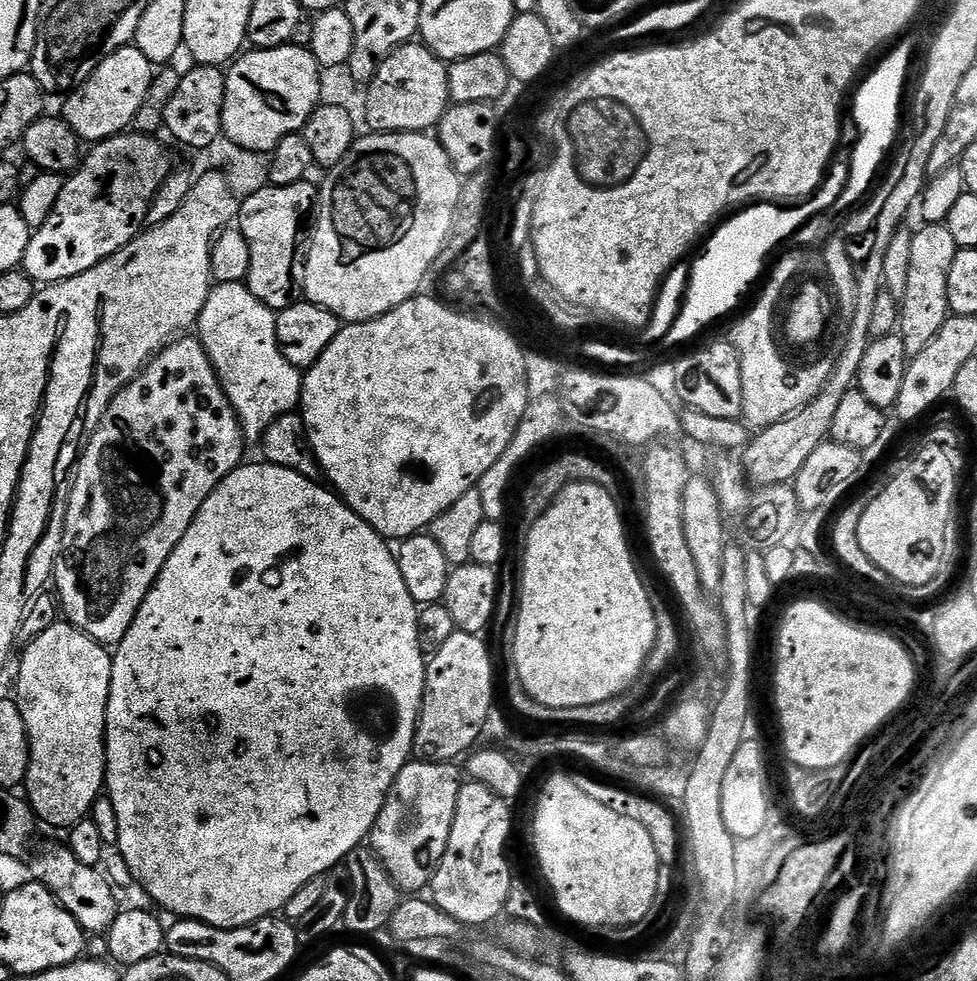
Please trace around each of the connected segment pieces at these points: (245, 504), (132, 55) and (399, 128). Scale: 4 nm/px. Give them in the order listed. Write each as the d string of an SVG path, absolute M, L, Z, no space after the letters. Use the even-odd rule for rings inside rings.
M259 462L260 464L241 463L239 468L226 477L211 494L202 502L196 516L190 522L187 530L180 535L180 540L172 548L172 553L165 560L156 583L149 588L144 600L140 603L140 609L132 619L131 626L120 643L115 645L112 656L112 673L108 686L108 705L104 718L104 787L109 802L114 808L114 818L117 822L115 847L120 848L120 856L128 867L128 872L144 887L144 892L156 904L161 904L171 915L176 918L187 918L189 920L201 920L215 928L241 928L247 924L253 924L259 920L266 920L283 913L286 902L290 902L296 891L306 882L321 879L331 870L335 864L343 865L345 860L356 848L361 847L369 839L374 822L382 810L382 806L388 797L390 786L394 778L409 763L413 755L412 743L416 733L416 724L420 720L420 704L424 700L424 670L426 667L426 654L420 649L420 613L414 598L410 598L410 590L406 590L406 582L402 582L402 570L398 570L393 549L385 537L374 531L365 520L349 508L335 491L329 490L323 483L304 477L302 473L283 468L282 466ZM352 688L384 688L392 692L396 699L396 705L400 707L400 729L397 730L387 746L373 746L366 742L366 737L352 725L348 720L348 712L344 712L344 700L348 700L348 692Z
M125 46L114 50L101 59L92 69L87 80L77 83L67 93L62 119L76 131L84 142L109 140L132 128L132 119L138 114L142 102L152 85L154 66L135 46Z
M423 43L402 44L381 60L366 91L364 116L372 132L428 132L439 125L450 107L448 64Z

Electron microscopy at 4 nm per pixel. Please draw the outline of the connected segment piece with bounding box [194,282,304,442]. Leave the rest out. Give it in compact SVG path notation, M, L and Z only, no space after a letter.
M217 283L208 292L204 305L196 317L194 325L198 333L201 347L212 365L212 369L219 381L220 389L224 391L224 399L232 409L240 431L254 442L259 441L265 429L277 417L291 413L299 405L300 390L304 386L304 377L301 369L295 368L282 354L276 342L276 317L277 313L266 307L254 294L250 294L247 283L222 284Z

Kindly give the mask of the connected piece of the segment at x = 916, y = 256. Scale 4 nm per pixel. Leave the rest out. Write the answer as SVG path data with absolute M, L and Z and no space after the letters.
M925 223L916 228L910 242L910 274L906 274L906 290L899 301L898 335L906 346L909 357L917 356L926 346L930 346L930 338L942 330L948 321L948 275L958 251L954 237L944 223Z

